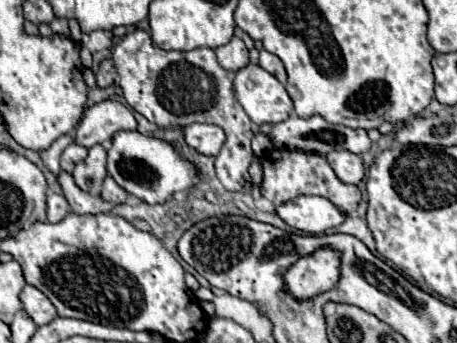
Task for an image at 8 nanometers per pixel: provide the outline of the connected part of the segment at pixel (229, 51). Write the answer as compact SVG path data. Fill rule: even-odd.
M236 36L228 44L218 46L214 52L216 52L218 64L222 68L226 68L226 70L236 72L236 70L240 70L242 66L248 64L248 50L246 50L244 42L240 38L236 38Z

